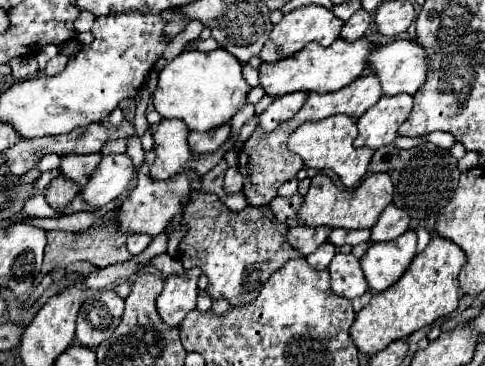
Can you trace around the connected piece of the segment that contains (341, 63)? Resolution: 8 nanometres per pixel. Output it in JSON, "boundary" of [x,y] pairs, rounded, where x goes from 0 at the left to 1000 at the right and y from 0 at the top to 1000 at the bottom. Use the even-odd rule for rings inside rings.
{"boundary":[[[753,101],[728,117],[695,107],[678,128],[662,128],[658,117],[637,117],[633,128],[625,128],[625,139],[612,139],[608,150],[579,161],[575,172],[538,172],[534,232],[542,238],[546,260],[559,260],[559,265],[584,265],[608,249],[649,249],[649,254],[699,249],[703,238],[732,221],[753,194],[757,150],[765,145],[769,128],[773,123],[757,117]]]}

